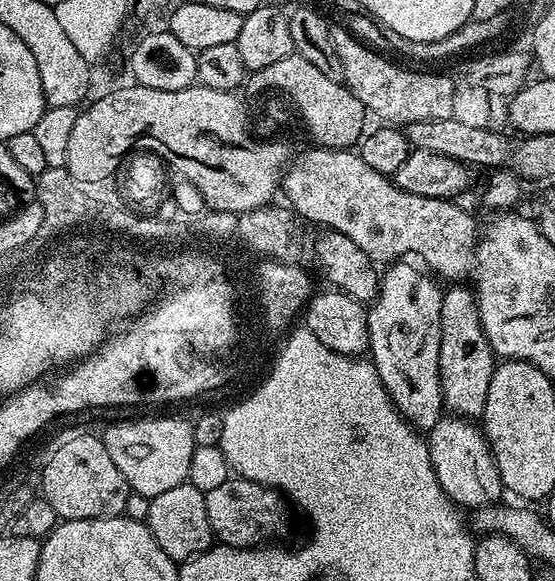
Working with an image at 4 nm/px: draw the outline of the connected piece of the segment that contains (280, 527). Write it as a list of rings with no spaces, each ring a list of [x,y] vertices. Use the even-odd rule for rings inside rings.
[[[231,475],[227,481],[206,493],[205,511],[209,514],[209,527],[214,540],[234,549],[253,549],[274,542],[287,529],[288,502],[278,489],[270,489],[256,481]]]

